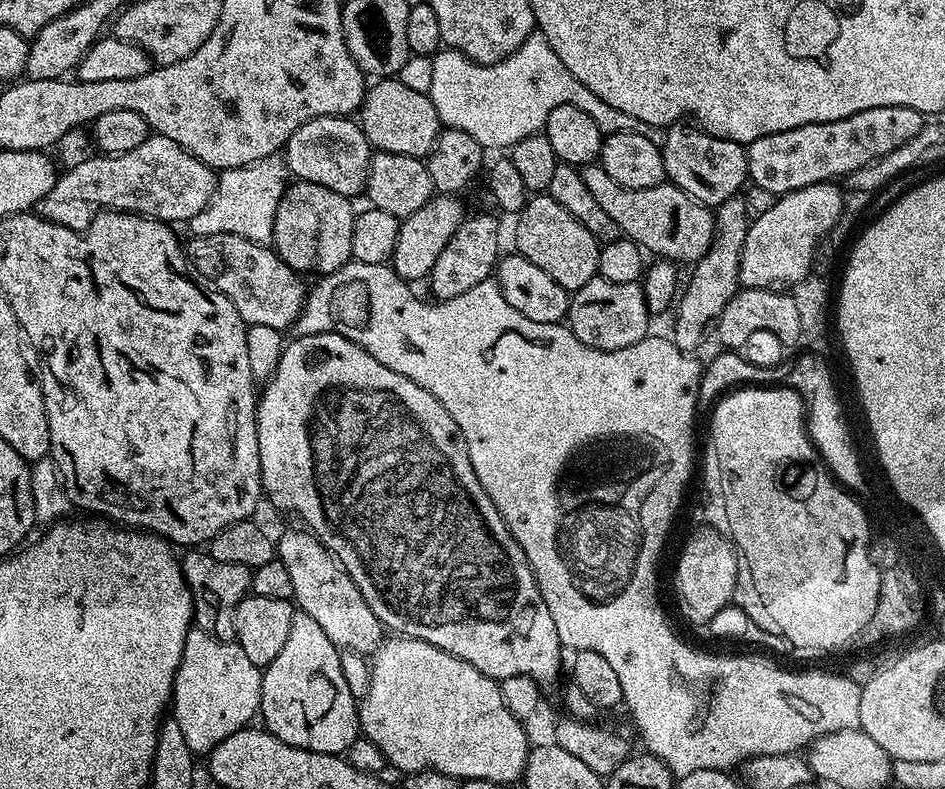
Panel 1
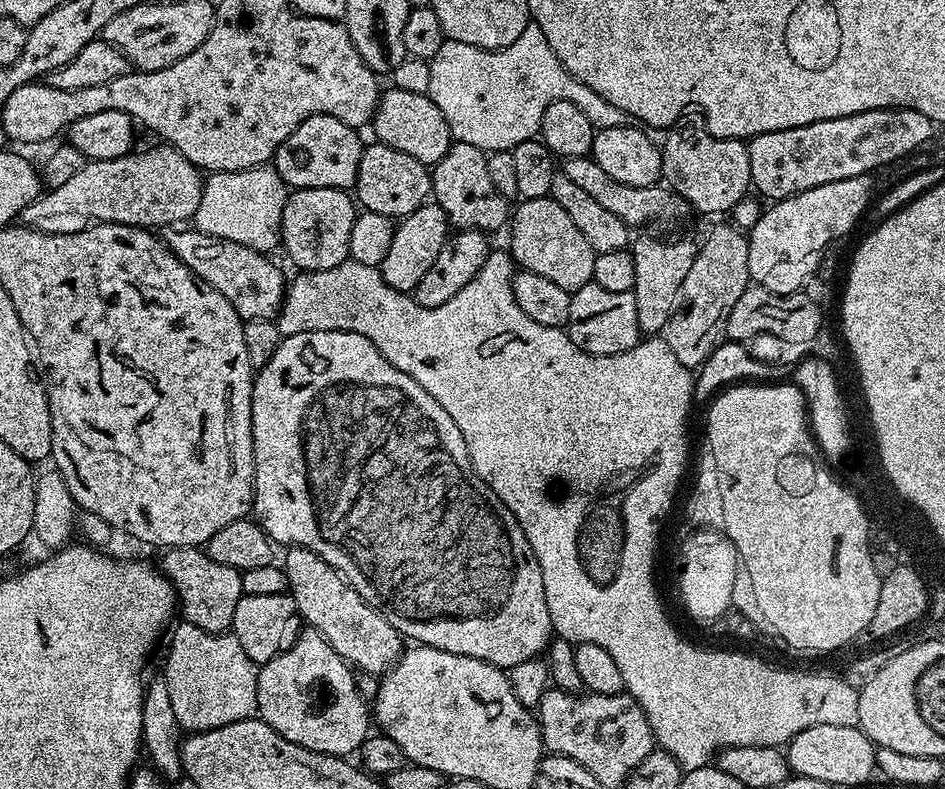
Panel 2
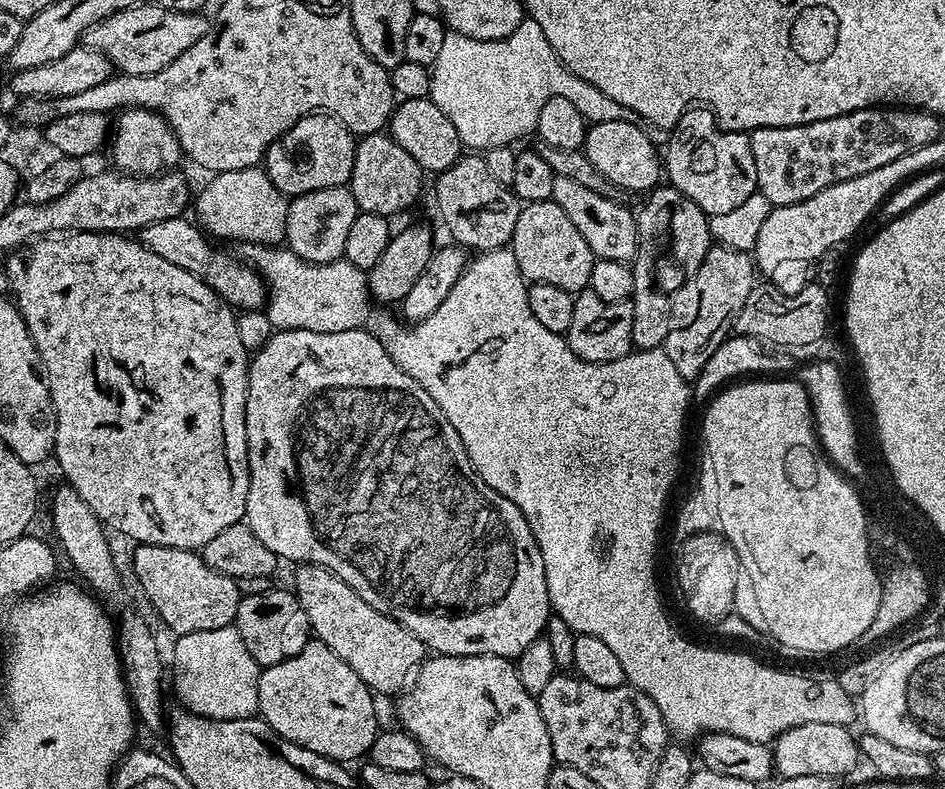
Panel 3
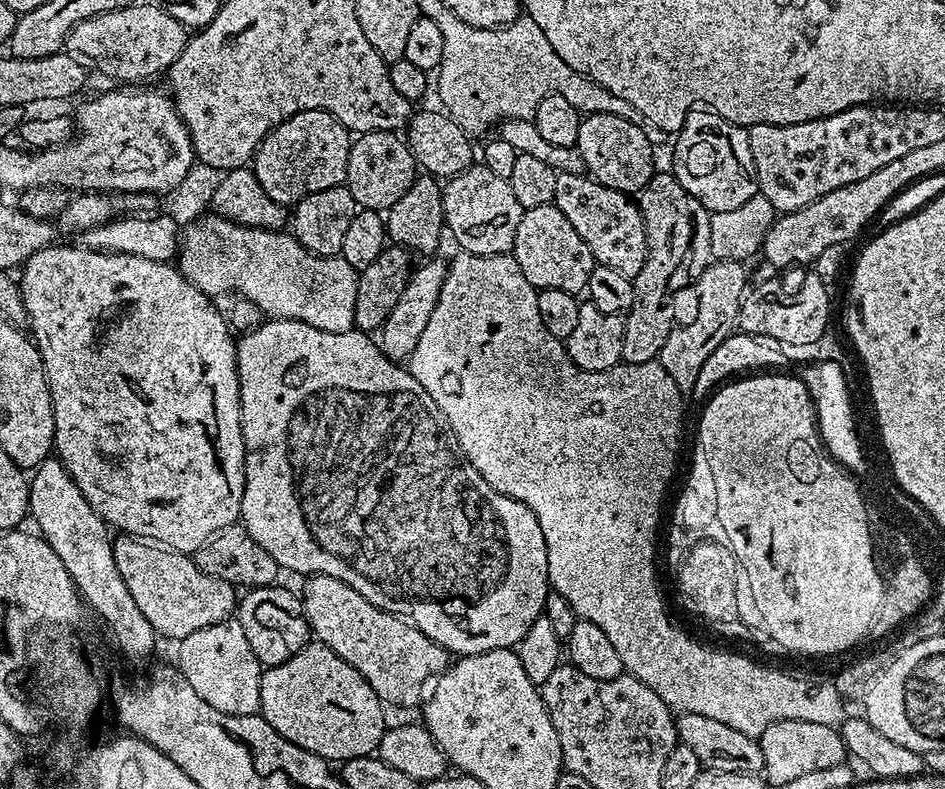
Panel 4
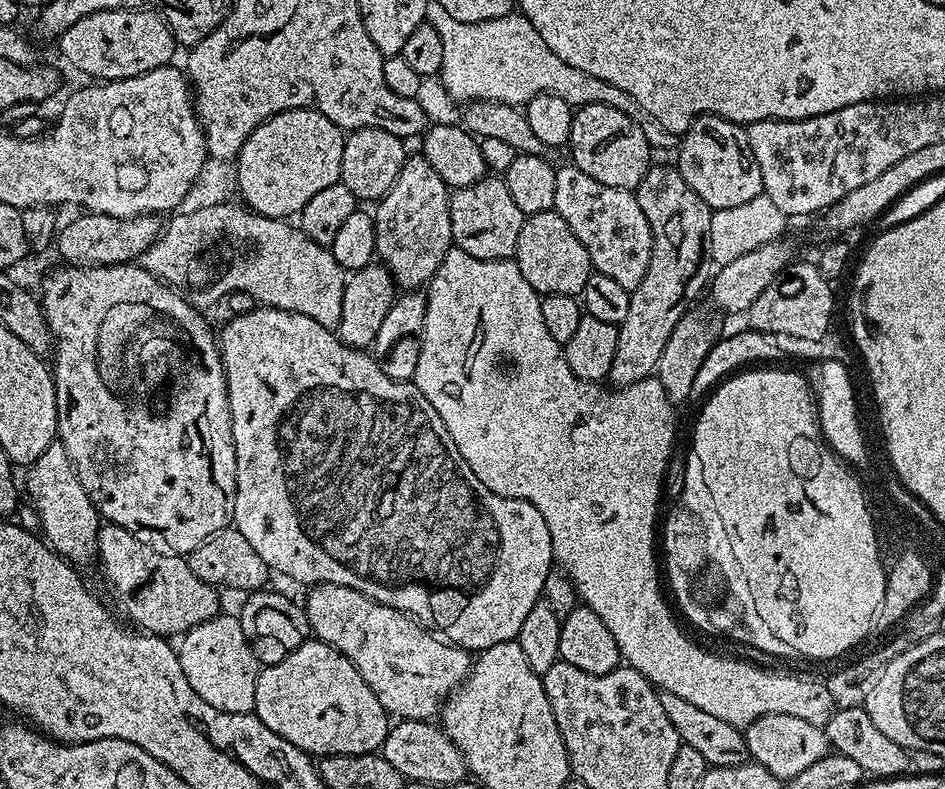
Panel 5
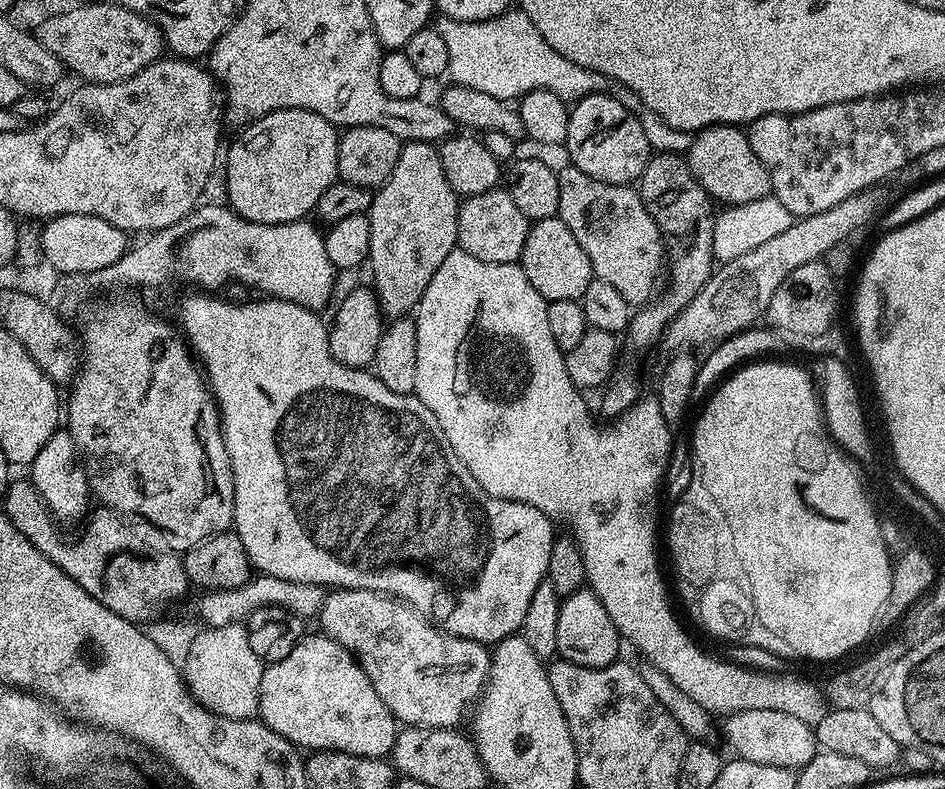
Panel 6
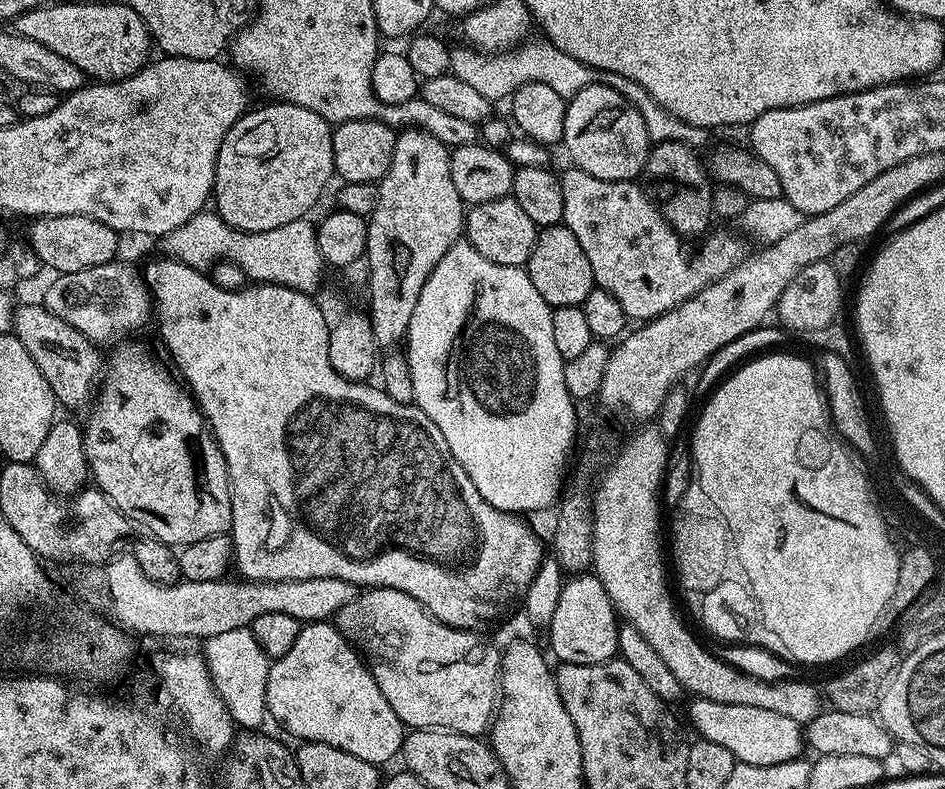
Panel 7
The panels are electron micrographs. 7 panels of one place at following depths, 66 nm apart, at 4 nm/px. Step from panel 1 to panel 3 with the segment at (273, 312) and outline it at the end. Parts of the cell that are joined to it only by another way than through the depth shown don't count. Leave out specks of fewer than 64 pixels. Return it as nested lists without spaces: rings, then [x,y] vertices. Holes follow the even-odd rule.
[[[184,216],[166,218],[162,222],[154,222],[150,226],[141,228],[138,233],[138,239],[151,252],[158,254],[158,258],[166,258],[166,262],[174,262],[179,268],[185,268],[188,272],[195,272],[205,284],[211,286],[212,290],[220,295],[221,300],[225,304],[231,306],[233,309],[239,310],[240,312],[255,312],[263,309],[266,304],[264,277],[243,259],[237,258],[235,260],[228,252],[212,252],[211,246],[207,244],[209,241],[206,239],[205,233],[195,223],[193,224]]]

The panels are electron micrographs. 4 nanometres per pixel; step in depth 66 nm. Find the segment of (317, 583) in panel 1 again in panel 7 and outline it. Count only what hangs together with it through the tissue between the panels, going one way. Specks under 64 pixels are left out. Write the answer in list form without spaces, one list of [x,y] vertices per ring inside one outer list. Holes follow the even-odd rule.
[[[393,588],[361,591],[336,612],[334,623],[371,670],[378,690],[382,690],[382,698],[390,702],[390,710],[409,729],[434,728],[477,738],[489,731],[498,707],[502,652],[490,641],[483,640],[479,631],[441,624],[417,600],[410,598],[410,594]]]

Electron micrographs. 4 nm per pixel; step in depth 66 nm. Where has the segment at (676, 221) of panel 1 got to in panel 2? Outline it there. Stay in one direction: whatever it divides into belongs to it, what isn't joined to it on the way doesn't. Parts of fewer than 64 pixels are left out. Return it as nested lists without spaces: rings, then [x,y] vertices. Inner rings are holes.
[[[591,155],[570,156],[563,161],[562,174],[575,182],[590,198],[595,198],[600,205],[612,211],[622,222],[628,224],[629,229],[644,228],[647,224],[656,224],[659,220],[684,220],[690,213],[689,205],[676,195],[675,192],[664,186],[643,188],[642,186],[626,186],[626,182],[618,182],[618,178],[610,178],[598,162],[594,162]]]

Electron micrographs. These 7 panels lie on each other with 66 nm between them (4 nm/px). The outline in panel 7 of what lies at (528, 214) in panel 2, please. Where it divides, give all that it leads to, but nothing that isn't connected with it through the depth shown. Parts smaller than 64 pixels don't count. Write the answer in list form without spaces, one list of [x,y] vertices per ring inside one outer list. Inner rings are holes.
[[[563,223],[537,231],[526,271],[530,282],[534,282],[534,290],[538,290],[538,294],[542,294],[544,301],[553,309],[583,305],[586,294],[590,294],[596,287],[594,270],[590,270],[590,258],[586,258],[578,238],[574,238],[574,234],[570,234]]]

